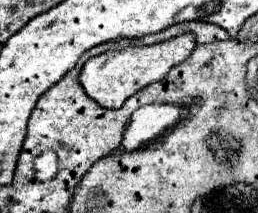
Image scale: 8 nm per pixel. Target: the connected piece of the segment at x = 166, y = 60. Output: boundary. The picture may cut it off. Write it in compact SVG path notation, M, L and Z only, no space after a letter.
M188 31L174 39L166 39L162 43L154 43L148 47L124 47L118 51L116 49L106 51L106 53L90 57L86 61L86 65L80 73L80 83L82 83L84 91L88 93L88 97L92 97L100 107L120 109L130 95L140 91L142 87L166 77L166 73L172 67L176 67L178 63L182 63L192 53L194 47L196 47L196 35Z

